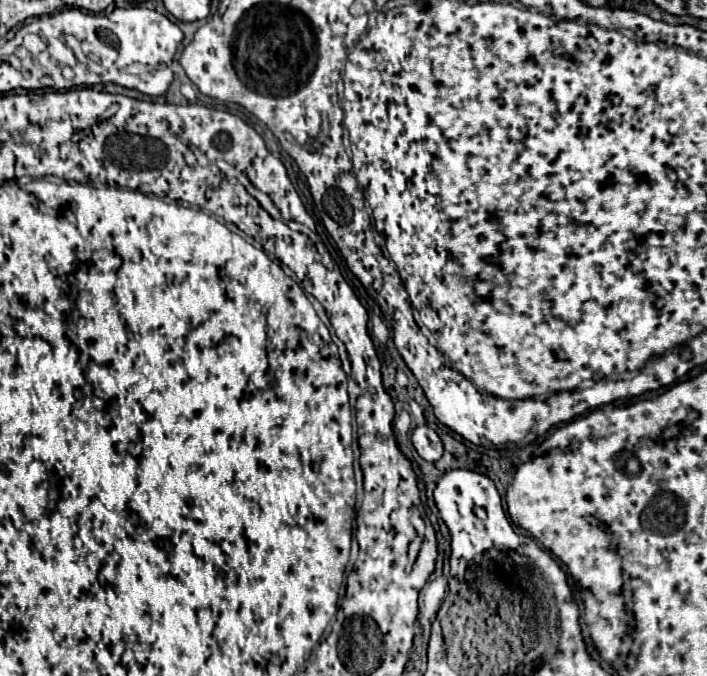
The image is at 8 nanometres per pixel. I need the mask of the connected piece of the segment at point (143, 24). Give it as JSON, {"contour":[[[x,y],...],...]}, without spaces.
{"contour":[[[77,8],[57,12],[51,20],[53,28],[73,34],[83,54],[87,56],[87,66],[75,68],[73,84],[107,84],[115,82],[119,86],[139,90],[147,96],[161,96],[167,92],[173,80],[173,56],[183,40],[183,32],[167,16],[147,10],[147,8],[115,8],[111,14],[93,14]]]}

